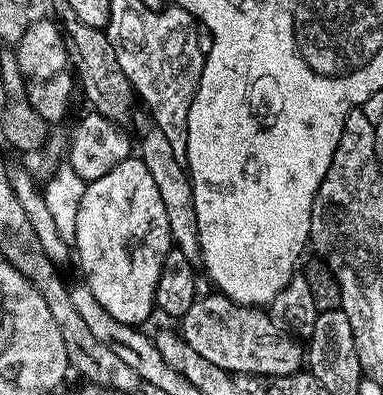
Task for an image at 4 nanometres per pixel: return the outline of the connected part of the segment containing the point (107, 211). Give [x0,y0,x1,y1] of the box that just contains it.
[73,159,172,326]

